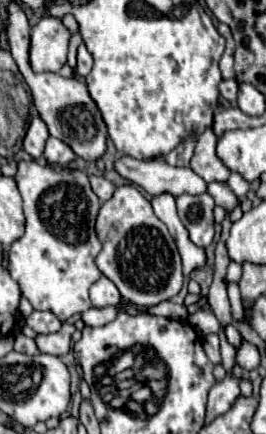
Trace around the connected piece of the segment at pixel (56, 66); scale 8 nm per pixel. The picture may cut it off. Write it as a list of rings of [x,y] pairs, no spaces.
[[[42,17],[32,27],[30,41],[30,63],[36,73],[60,71],[68,55],[70,31],[58,17]]]

